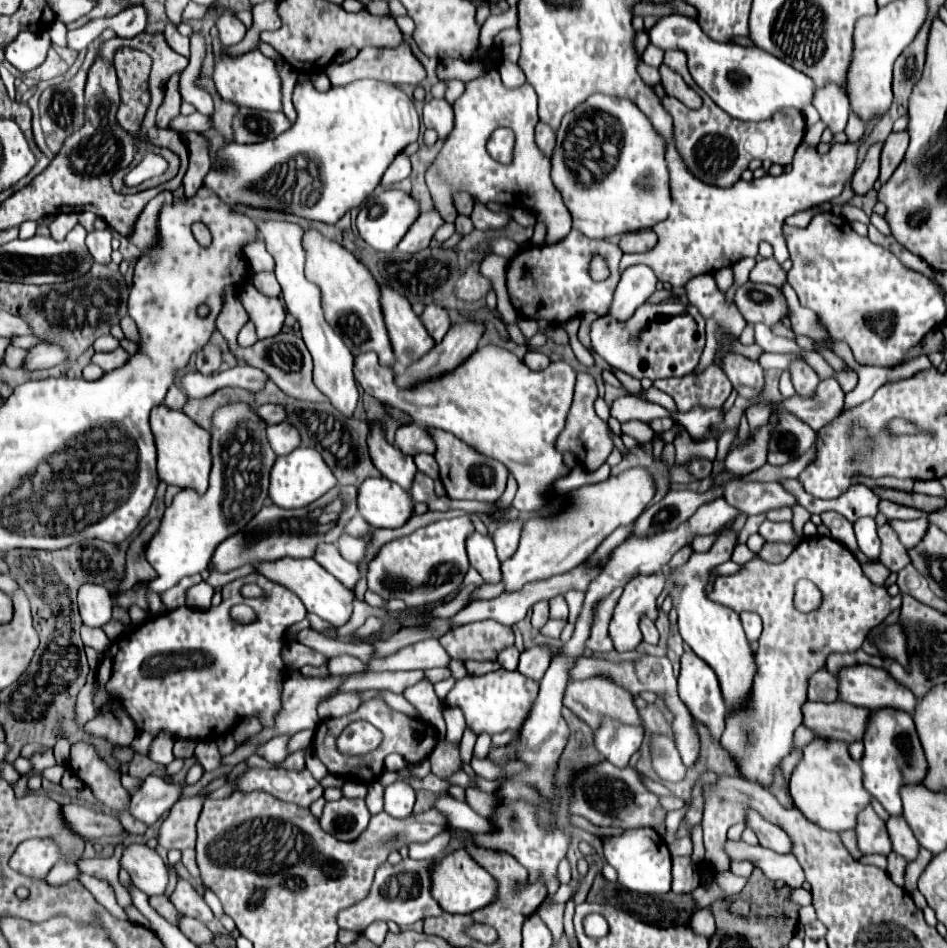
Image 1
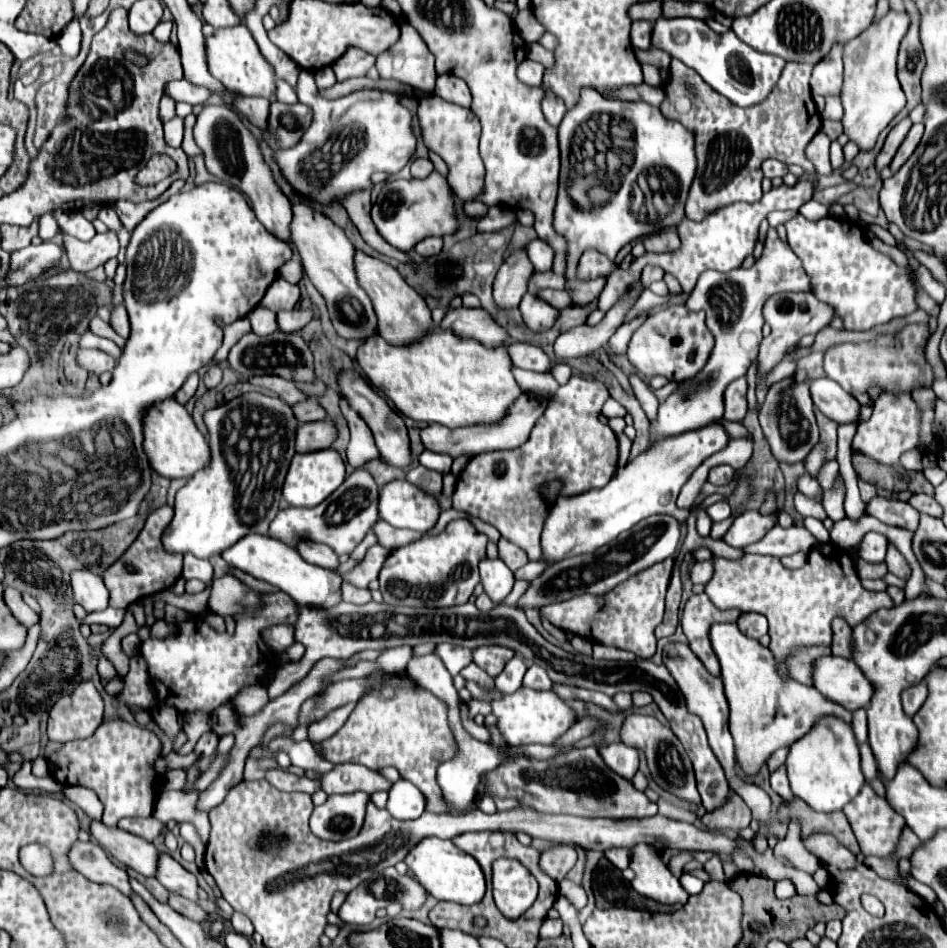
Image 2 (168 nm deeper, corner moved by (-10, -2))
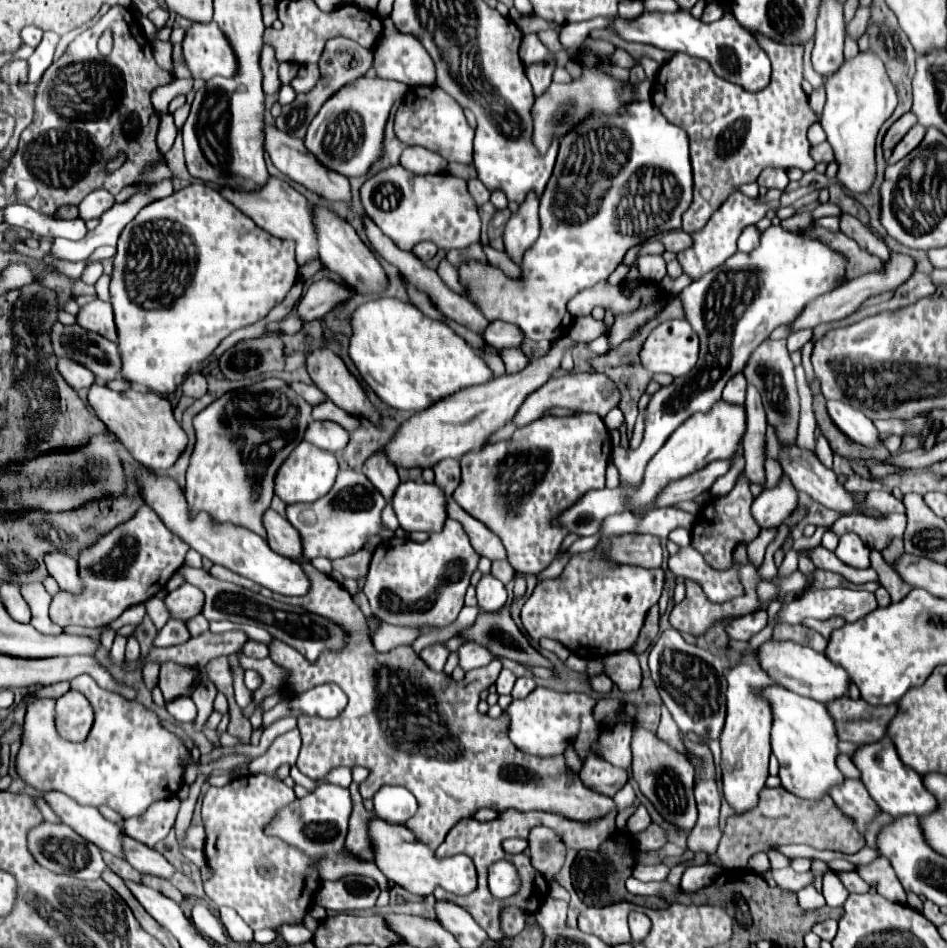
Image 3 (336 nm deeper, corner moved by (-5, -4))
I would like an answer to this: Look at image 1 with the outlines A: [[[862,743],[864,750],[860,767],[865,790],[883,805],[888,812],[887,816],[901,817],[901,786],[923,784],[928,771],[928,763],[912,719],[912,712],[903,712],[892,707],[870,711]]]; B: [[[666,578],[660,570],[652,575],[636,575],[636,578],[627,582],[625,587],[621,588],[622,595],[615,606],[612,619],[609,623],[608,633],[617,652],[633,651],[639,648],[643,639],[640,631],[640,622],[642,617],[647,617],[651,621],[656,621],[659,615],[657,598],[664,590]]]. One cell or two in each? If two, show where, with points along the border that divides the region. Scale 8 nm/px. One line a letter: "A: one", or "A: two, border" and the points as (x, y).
A: one
B: one

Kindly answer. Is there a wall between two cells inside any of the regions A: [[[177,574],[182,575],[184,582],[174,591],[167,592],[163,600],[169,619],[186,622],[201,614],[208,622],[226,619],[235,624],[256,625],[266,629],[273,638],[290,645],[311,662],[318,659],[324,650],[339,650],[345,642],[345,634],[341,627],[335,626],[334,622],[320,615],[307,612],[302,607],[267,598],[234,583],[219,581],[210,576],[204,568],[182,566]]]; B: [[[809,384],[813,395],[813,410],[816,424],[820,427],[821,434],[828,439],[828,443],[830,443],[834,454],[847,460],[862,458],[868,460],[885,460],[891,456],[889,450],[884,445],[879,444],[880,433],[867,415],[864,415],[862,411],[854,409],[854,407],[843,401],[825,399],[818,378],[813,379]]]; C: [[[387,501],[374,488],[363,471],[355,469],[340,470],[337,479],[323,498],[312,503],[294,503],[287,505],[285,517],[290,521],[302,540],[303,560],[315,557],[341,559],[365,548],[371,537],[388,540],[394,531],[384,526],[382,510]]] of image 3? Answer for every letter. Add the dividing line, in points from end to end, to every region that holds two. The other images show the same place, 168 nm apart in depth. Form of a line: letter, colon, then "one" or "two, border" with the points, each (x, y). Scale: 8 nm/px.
A: two, border (184, 582), (190, 582), (204, 595), (201, 613)
B: two, border (827, 400), (826, 409), (831, 420), (847, 436), (866, 446), (879, 445)
C: one

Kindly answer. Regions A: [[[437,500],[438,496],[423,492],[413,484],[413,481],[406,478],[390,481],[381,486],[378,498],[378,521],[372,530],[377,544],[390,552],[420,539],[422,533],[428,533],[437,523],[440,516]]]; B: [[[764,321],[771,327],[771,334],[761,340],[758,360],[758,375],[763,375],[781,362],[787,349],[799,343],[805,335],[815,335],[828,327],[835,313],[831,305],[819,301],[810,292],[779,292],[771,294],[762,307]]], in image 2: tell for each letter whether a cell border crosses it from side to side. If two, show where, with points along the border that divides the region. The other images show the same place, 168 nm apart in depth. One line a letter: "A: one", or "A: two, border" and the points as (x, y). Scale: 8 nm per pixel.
A: two, border (378, 518), (382, 518), (393, 526), (416, 530), (421, 534)
B: one

